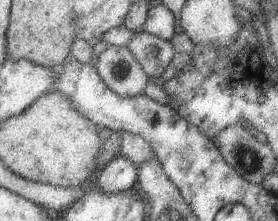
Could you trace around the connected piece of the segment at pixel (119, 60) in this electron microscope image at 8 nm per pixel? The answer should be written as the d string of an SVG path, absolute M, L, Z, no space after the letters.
M109 45L93 60L103 84L122 97L143 95L151 83L141 64L125 47Z

